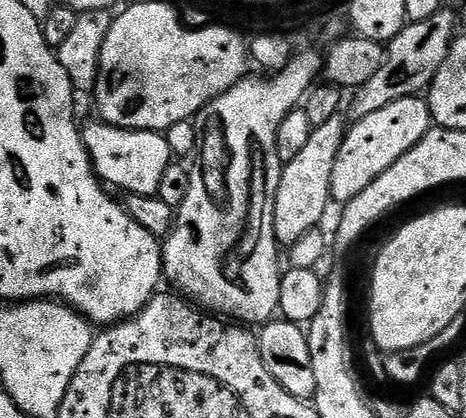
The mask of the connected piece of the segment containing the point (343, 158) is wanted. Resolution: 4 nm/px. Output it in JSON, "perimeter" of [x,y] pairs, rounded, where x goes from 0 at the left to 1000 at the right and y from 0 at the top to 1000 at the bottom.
{"perimeter":[[[901,227],[837,242],[828,261],[811,261],[811,270],[764,285],[747,306],[734,337],[734,356],[725,356],[717,414],[708,414],[708,462],[715,478],[736,490],[768,471],[768,462],[777,462],[777,452],[785,452],[794,433],[820,423],[820,414],[828,414],[828,404],[837,404],[837,395],[845,395],[854,376],[880,366],[880,356],[888,356],[888,347],[897,347],[897,337],[906,337],[906,328],[914,328],[929,301],[918,239]]]}

